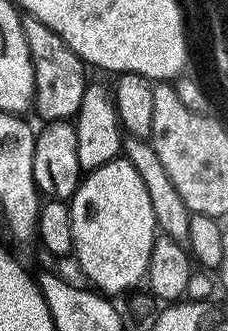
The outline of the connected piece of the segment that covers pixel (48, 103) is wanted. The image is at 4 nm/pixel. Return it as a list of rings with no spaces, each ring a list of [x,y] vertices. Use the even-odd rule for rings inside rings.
[[[25,16],[22,31],[26,35],[26,47],[30,47],[30,59],[34,67],[34,113],[44,123],[75,118],[76,112],[82,107],[82,95],[90,84],[89,78],[84,78],[84,62],[74,55],[74,51],[70,51],[70,47],[66,47],[66,43],[62,43],[62,35],[58,35],[58,31],[50,31],[46,23]]]

